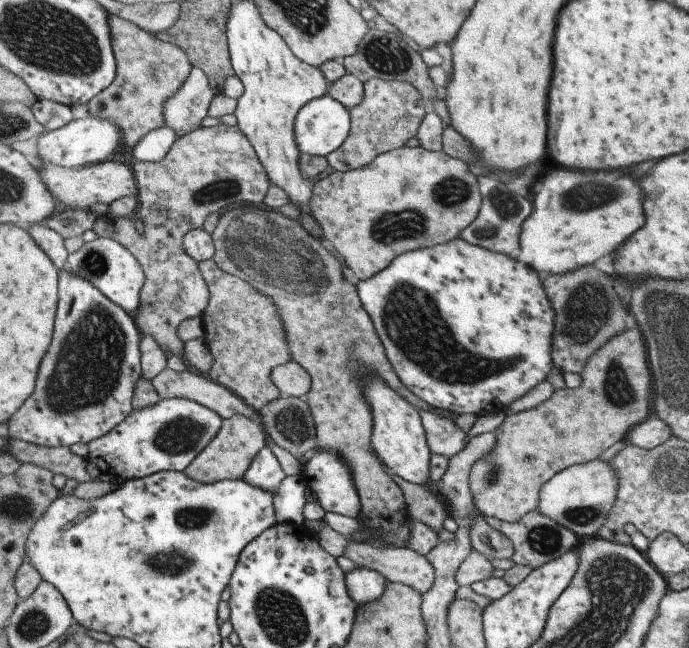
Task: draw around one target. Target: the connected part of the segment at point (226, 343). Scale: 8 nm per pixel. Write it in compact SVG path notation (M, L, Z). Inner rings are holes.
M213 259L201 261L200 269L210 285L210 290L215 290L215 294L219 292L219 302L225 302L225 304L215 304L217 302L215 298L207 305L203 314L206 332L204 340L214 355L214 365L209 377L234 391L260 411L282 394L272 381L274 370L278 369L279 365L293 360L286 322L283 322L282 316L278 314L278 306L274 300L264 295L262 290L256 289L248 278L226 273ZM227 288L235 290L231 290L231 294L225 294Z

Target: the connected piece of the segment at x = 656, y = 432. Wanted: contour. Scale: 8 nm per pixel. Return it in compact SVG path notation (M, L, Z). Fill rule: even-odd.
M655 416L637 425L629 432L626 440L631 445L644 449L654 449L673 438L672 426L661 417Z

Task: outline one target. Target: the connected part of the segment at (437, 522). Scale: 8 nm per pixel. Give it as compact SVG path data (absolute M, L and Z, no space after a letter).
M382 462L382 465L406 494L411 518L423 521L436 533L441 528L444 528L444 522L447 517L445 516L445 510L443 510L443 504L437 500L437 496L424 486L416 485L405 480L402 476L393 473L387 464Z

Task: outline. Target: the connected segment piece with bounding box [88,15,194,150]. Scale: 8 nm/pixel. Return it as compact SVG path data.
M110 16L118 77L88 104L89 116L110 120L122 130L122 144L133 150L151 131L166 126L166 102L183 86L192 68L185 50L143 30L134 22Z

